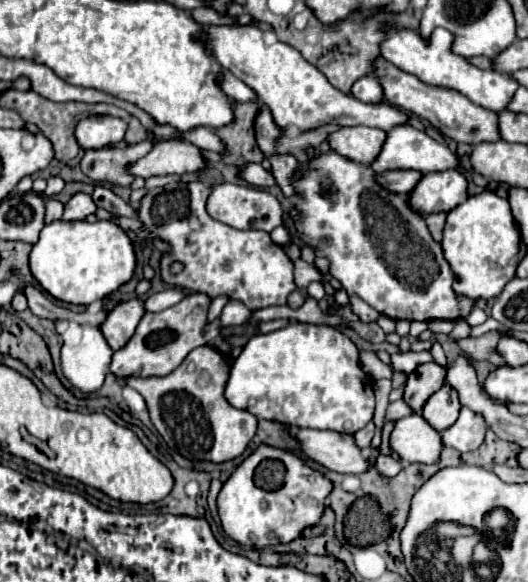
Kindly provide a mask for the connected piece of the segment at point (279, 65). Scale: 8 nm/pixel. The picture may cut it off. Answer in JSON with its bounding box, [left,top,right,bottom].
[206,25,406,133]

